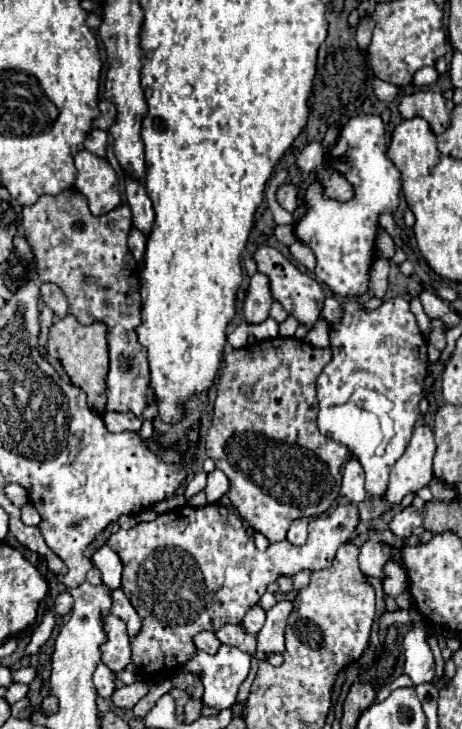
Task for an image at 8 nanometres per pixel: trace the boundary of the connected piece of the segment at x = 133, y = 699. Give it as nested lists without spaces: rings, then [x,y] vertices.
[[[136,682],[136,684],[130,684],[130,686],[122,686],[122,688],[116,688],[116,692],[112,694],[112,702],[114,706],[126,710],[126,708],[134,708],[134,704],[146,696],[146,682]]]

